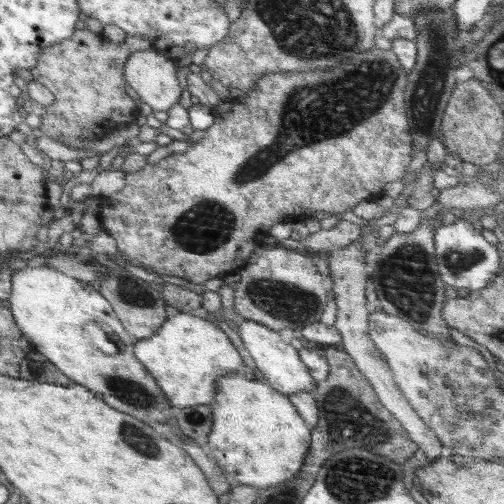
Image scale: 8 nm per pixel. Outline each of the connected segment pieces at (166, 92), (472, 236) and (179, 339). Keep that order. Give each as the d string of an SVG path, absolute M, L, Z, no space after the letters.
M154 48L132 54L125 62L125 77L153 110L168 111L182 94L172 58Z
M458 219L452 224L438 225L434 236L435 256L438 270L445 285L450 289L468 288L469 291L485 289L494 280L500 268L500 256L494 246L490 246L482 234L474 229L468 219Z
M174 312L152 337L139 339L134 348L136 356L146 362L162 392L174 406L184 408L200 404L210 405L218 394L218 382L228 372L242 368L242 360L228 336L208 320L191 313Z

